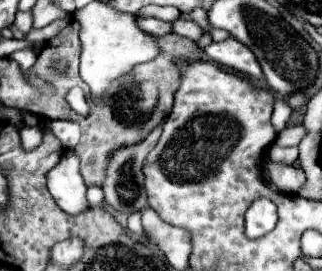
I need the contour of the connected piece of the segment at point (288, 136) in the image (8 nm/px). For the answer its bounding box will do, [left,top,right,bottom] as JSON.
[276,125,306,147]

